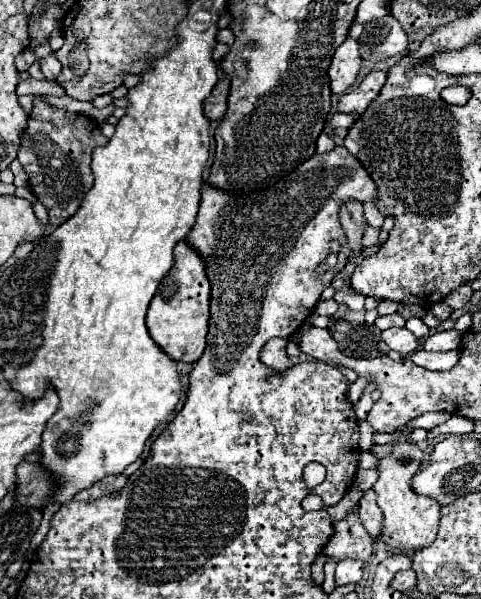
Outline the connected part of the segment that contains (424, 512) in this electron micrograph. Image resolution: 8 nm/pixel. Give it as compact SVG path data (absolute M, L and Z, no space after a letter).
M410 432L394 436L396 448L392 456L380 460L380 478L374 484L374 490L378 494L378 506L384 512L380 536L388 544L388 550L394 554L414 554L422 548L428 548L436 540L440 522L440 506L434 500L426 500L426 496L416 496L416 492L408 488L408 482L418 472L422 462L422 450L419 446L413 442L404 442L408 434Z

